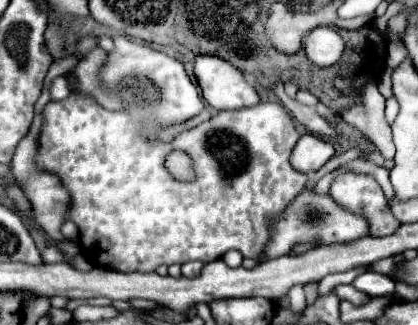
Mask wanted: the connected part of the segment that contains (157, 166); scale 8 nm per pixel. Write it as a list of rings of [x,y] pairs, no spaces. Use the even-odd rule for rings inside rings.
[[[71,93],[67,99],[63,101],[49,101],[43,109],[43,127],[39,133],[39,141],[37,141],[37,153],[35,153],[35,161],[37,161],[37,169],[45,171],[45,173],[53,173],[61,179],[63,187],[69,193],[69,203],[67,203],[67,219],[73,221],[79,227],[79,243],[81,243],[81,253],[87,261],[99,265],[99,267],[111,267],[115,271],[121,273],[131,273],[131,271],[141,271],[141,273],[149,273],[155,271],[159,265],[183,265],[187,261],[201,261],[201,263],[211,263],[215,259],[221,259],[221,255],[225,255],[231,249],[241,251],[243,257],[251,257],[257,259],[263,257],[265,247],[271,241],[271,233],[269,233],[269,217],[277,217],[285,205],[303,189],[303,185],[309,181],[307,173],[301,173],[297,169],[291,167],[289,157],[291,151],[295,147],[295,143],[299,141],[299,133],[295,129],[295,123],[291,119],[291,115],[283,109],[281,103],[257,103],[253,107],[245,107],[245,109],[237,109],[237,111],[221,111],[215,117],[211,117],[209,121],[179,133],[171,143],[147,143],[143,141],[139,135],[135,135],[135,115],[131,115],[129,111],[107,111],[103,107],[99,107],[91,97],[85,97],[81,93]],[[175,149],[183,149],[191,159],[193,159],[193,169],[195,169],[195,179],[193,181],[175,181],[175,177],[163,177],[161,173],[169,173],[165,167],[165,157],[169,153],[173,153]]]

